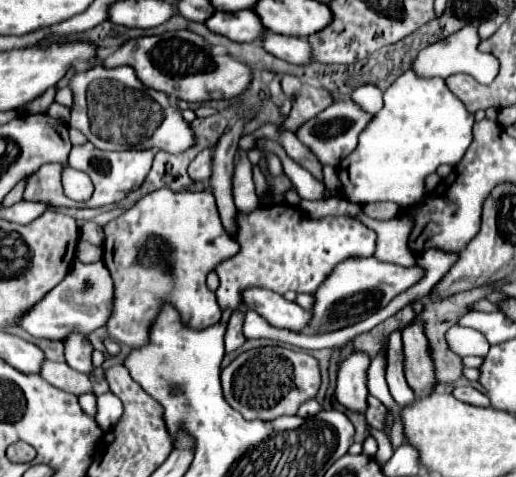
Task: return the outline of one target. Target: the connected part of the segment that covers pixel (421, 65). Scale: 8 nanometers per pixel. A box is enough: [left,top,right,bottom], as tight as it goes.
[413,26,499,84]

